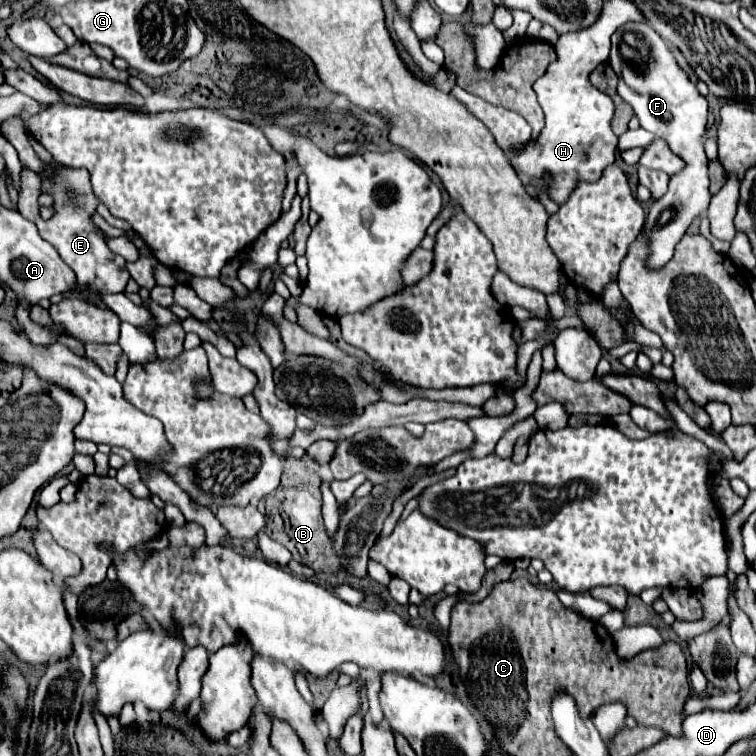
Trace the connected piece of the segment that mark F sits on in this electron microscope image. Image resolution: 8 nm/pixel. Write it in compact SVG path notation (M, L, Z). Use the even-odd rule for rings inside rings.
M626 23L614 33L608 65L618 75L618 95L634 109L634 115L640 119L640 127L664 139L672 149L672 153L686 163L682 171L670 177L668 193L652 203L646 223L642 227L642 231L648 233L652 241L652 255L648 259L648 267L658 269L672 259L672 251L678 239L682 239L690 223L696 217L700 217L700 213L706 213L710 205L708 159L704 153L704 139L702 139L706 127L708 103L698 93L688 73L678 65L674 53L664 43L664 39L648 23ZM624 33L638 33L646 41L646 47L650 49L650 61L646 65L646 71L638 71L622 57L620 45L624 41Z

